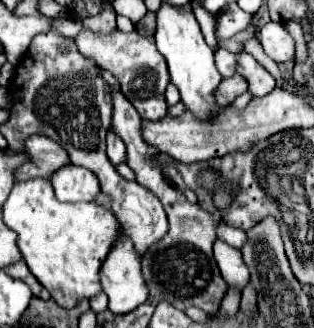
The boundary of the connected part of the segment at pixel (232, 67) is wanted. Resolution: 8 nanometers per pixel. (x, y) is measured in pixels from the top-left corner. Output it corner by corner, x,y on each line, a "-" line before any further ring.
217,48
215,50
215,64
217,64
217,70
221,72
221,76
229,78
237,72
237,54
233,54
225,48

